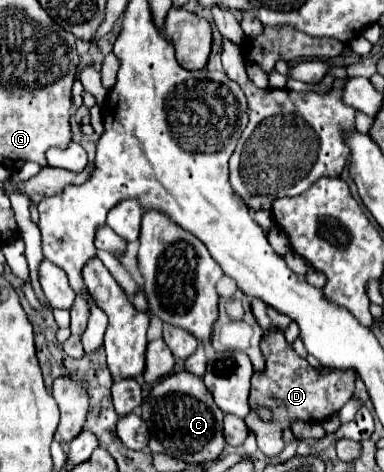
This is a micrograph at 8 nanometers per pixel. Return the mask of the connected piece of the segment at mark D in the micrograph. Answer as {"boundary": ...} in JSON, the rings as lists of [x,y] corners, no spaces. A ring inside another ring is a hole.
{"boundary":[[[271,330],[261,340],[261,352],[265,356],[265,372],[255,374],[251,378],[251,404],[263,404],[269,406],[275,414],[273,422],[261,422],[255,414],[249,414],[245,418],[247,426],[257,436],[259,450],[265,456],[277,456],[283,450],[283,436],[281,432],[289,426],[289,420],[303,420],[303,422],[321,422],[343,408],[353,396],[355,390],[355,372],[339,372],[329,370],[329,374],[319,374],[305,358],[295,354],[291,344],[287,344],[283,332]]]}

